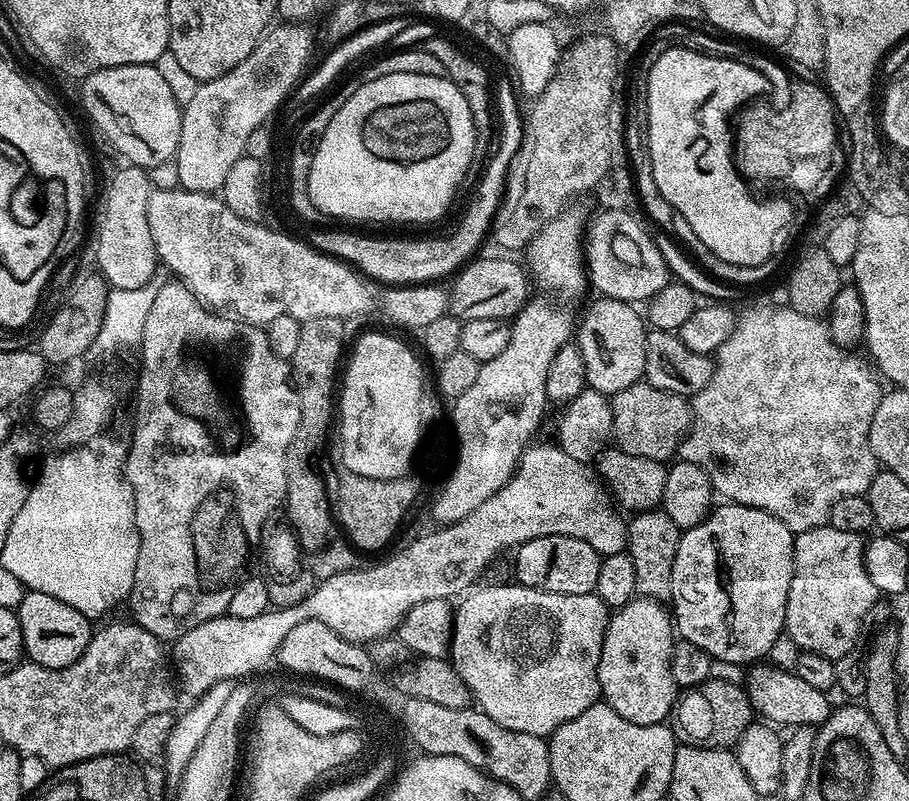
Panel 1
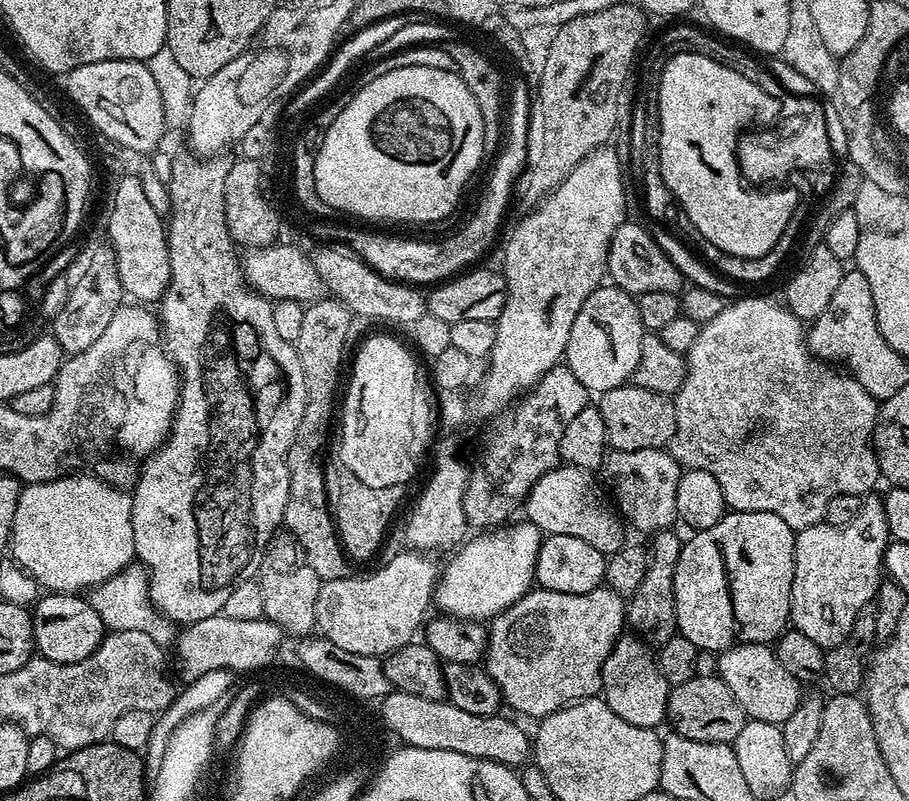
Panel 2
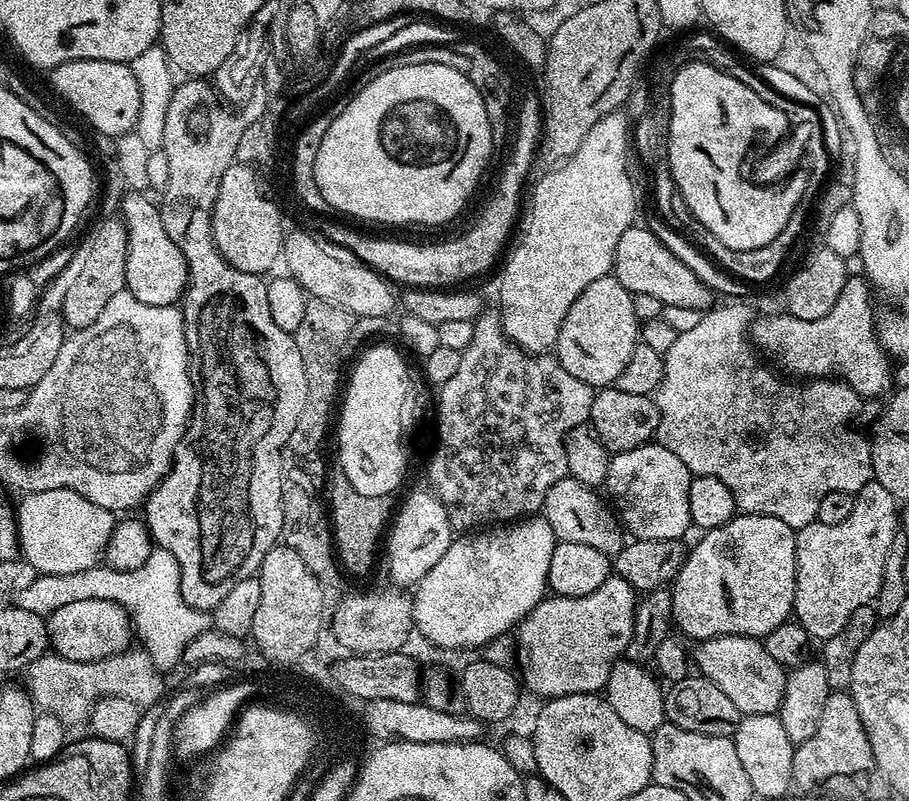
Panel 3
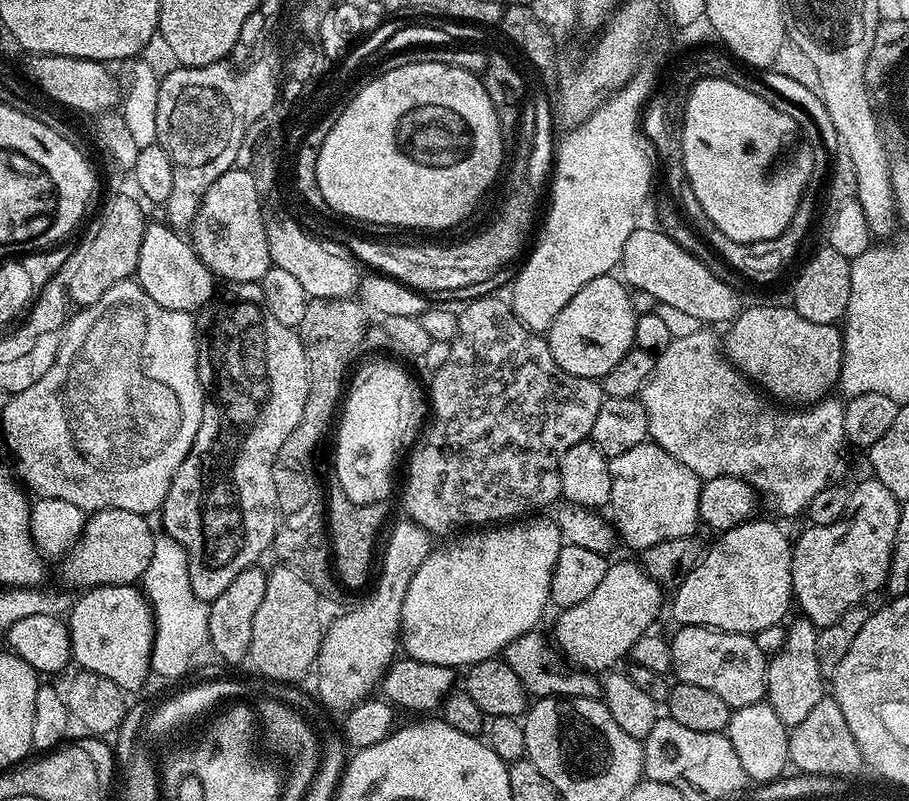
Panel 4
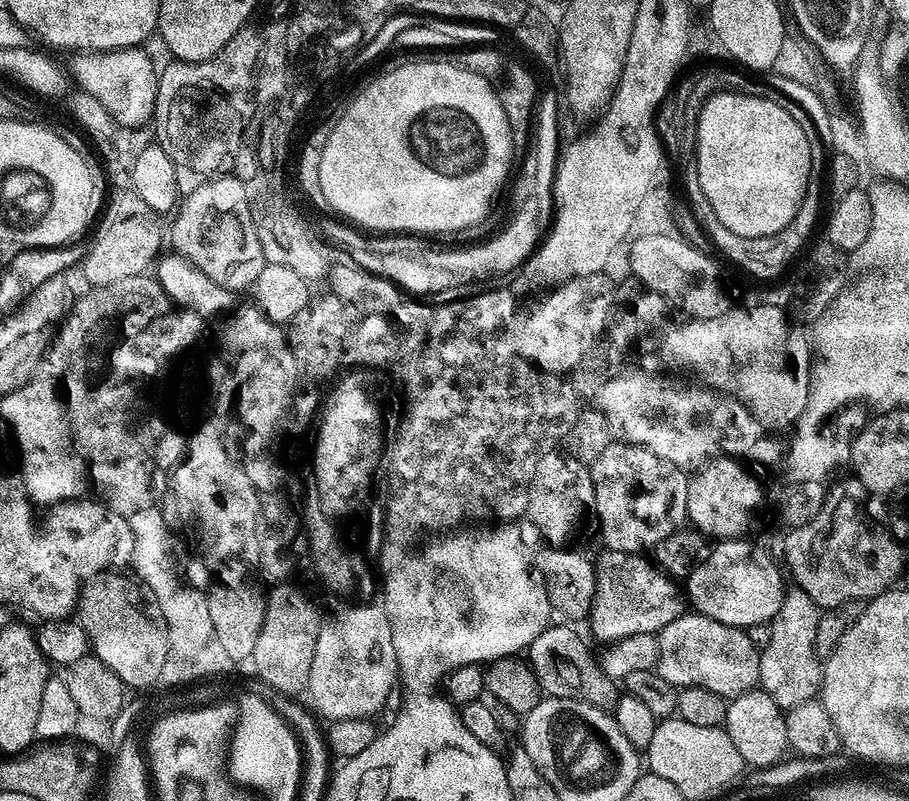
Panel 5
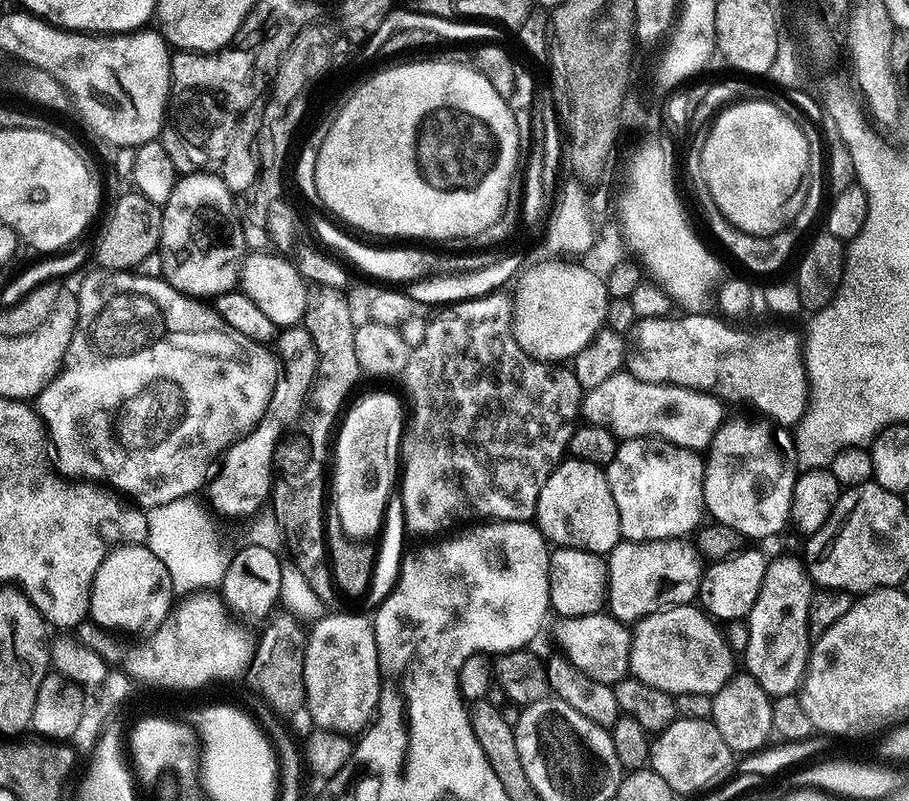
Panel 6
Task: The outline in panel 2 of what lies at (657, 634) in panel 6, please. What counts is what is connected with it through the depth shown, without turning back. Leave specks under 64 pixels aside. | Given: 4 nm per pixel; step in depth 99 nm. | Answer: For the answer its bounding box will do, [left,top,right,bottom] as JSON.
[717,644,801,726]

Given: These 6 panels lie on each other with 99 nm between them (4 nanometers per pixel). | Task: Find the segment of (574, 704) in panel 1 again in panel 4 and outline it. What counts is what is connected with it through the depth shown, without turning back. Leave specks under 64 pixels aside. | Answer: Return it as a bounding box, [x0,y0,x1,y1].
[556,560,664,674]

